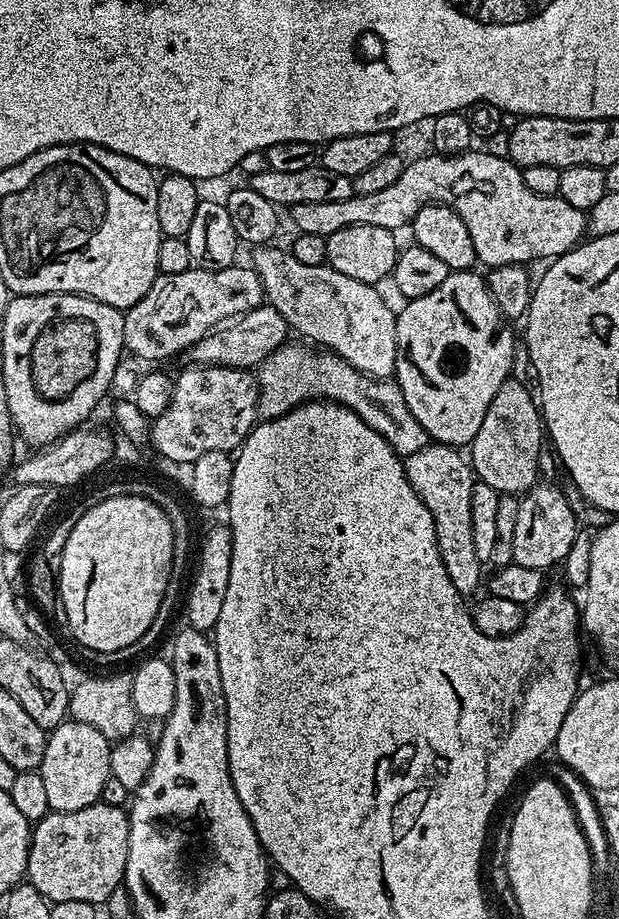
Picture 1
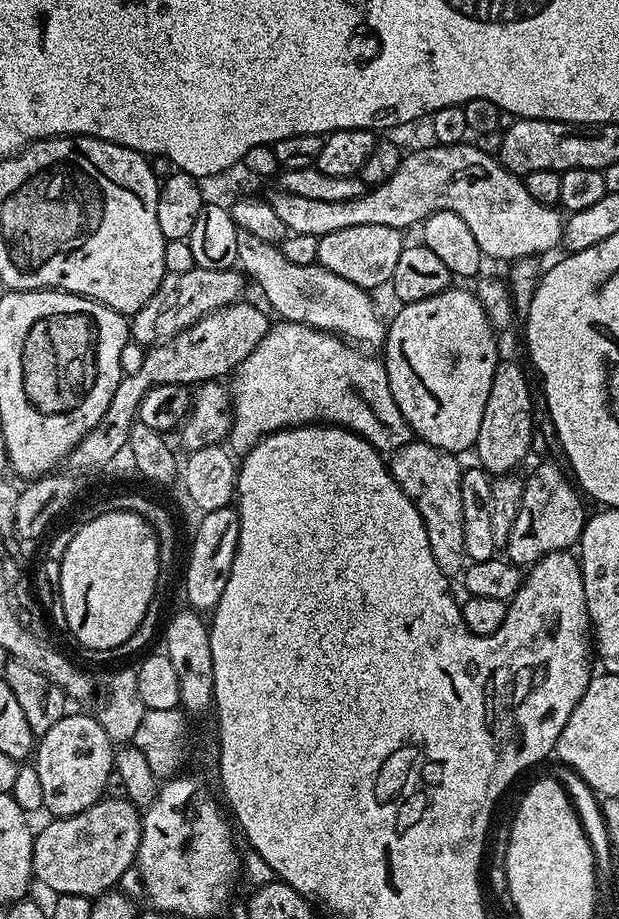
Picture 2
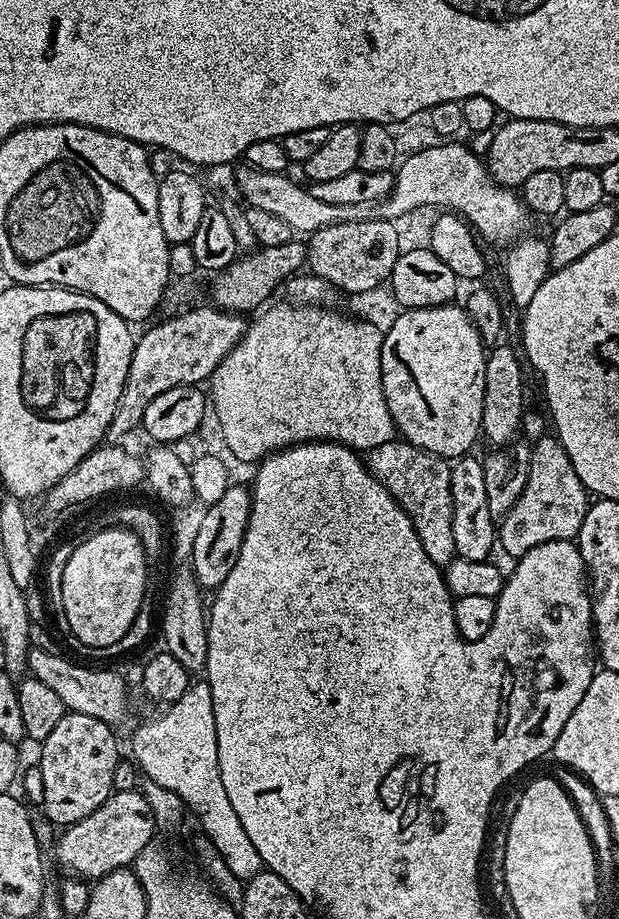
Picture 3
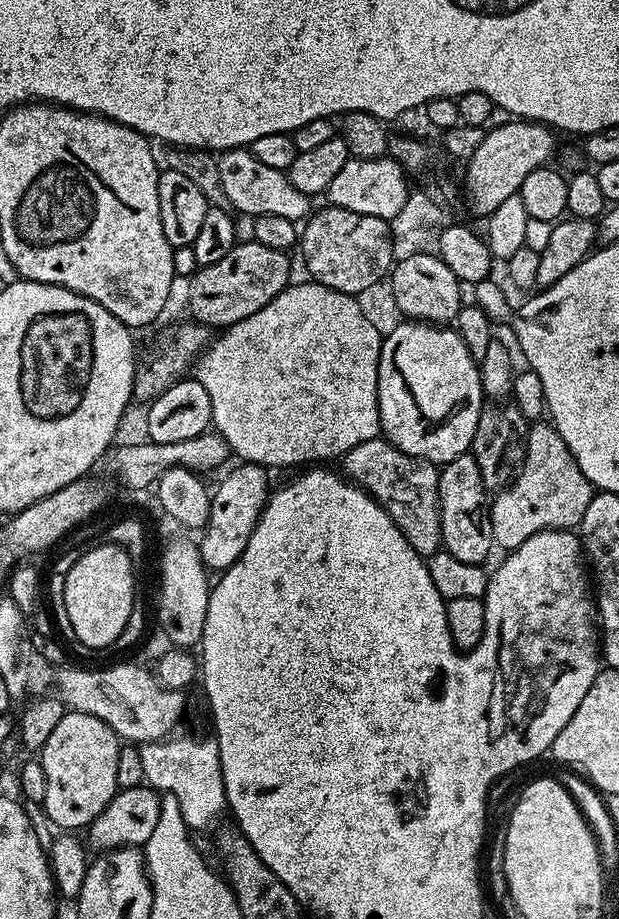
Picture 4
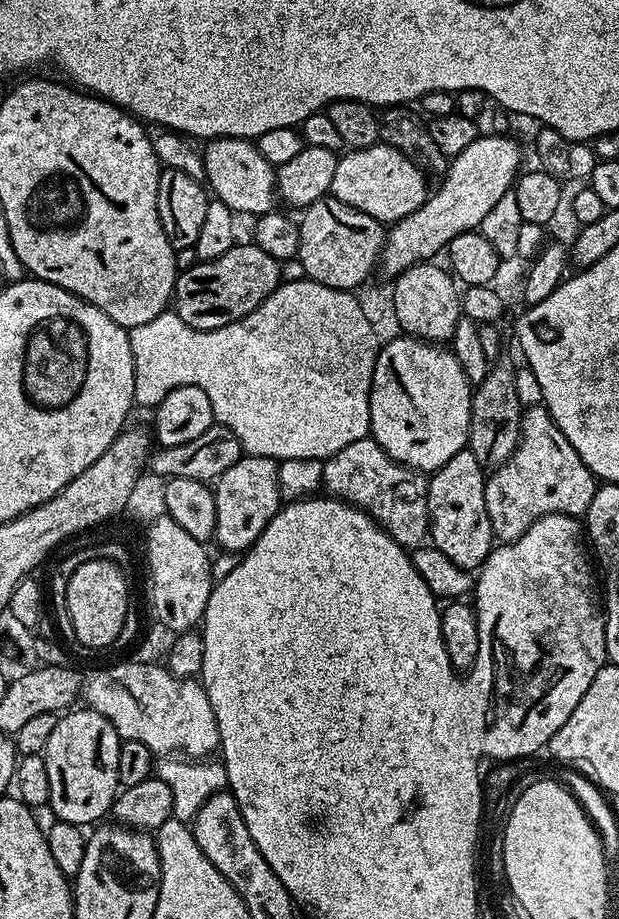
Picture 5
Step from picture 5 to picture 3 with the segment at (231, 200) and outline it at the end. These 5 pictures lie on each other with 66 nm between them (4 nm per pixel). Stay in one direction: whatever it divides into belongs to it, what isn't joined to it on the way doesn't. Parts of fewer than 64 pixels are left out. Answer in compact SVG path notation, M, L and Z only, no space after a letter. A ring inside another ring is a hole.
M240 166L240 169L234 172L234 183L238 186L243 203L247 207L267 210L269 214L275 214L278 218L282 218L282 222L286 222L286 226L290 226L296 234L311 234L322 230L322 226L330 226L338 222L373 219L374 212L369 205L334 206L334 202L322 202L319 198L314 198L311 187L303 188L302 185L295 184L290 177L291 175L282 172L270 174L257 168Z

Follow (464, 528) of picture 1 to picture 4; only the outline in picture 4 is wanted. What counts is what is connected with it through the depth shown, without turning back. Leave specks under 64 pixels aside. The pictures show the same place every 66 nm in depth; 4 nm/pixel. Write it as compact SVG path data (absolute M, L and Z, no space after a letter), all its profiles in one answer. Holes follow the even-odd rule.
M377 438L370 442L362 442L362 446L354 446L342 458L342 472L347 479L354 484L365 488L374 499L394 518L398 530L406 534L410 546L420 556L425 558L432 556L435 552L441 551L442 541L440 538L440 468L431 464L429 460L419 460L402 450L398 450L390 441Z

